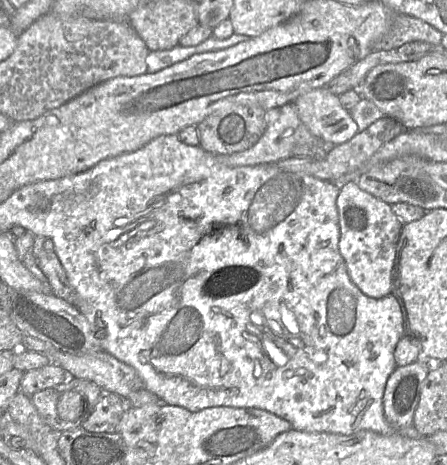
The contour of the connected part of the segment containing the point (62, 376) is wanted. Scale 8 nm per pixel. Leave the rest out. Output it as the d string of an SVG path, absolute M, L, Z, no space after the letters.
M55 364L24 372L19 391L27 396L68 381L71 376L65 369Z

